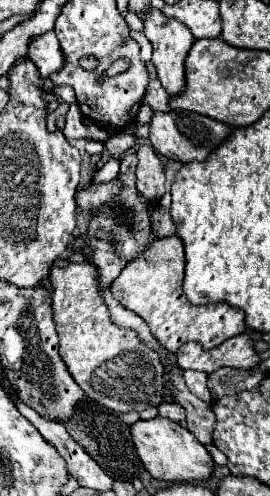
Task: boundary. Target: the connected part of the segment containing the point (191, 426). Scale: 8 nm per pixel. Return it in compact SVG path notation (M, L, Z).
M177 370L173 376L173 392L175 400L187 412L187 430L205 446L213 444L213 430L215 430L215 412L209 402L199 400L195 394L189 392L185 382L181 380L181 372Z

